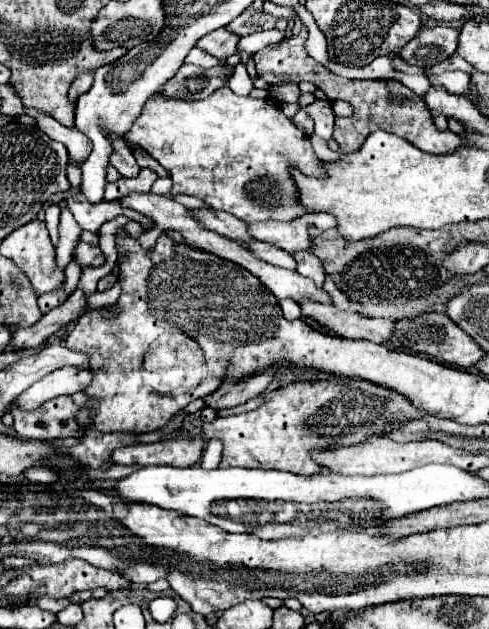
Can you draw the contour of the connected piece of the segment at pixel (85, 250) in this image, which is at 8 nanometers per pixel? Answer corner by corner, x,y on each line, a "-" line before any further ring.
81,242
77,246
75,260
79,262
81,268
87,268
87,266
101,266
105,262
105,256
103,256
103,252
97,246
91,246
91,244

